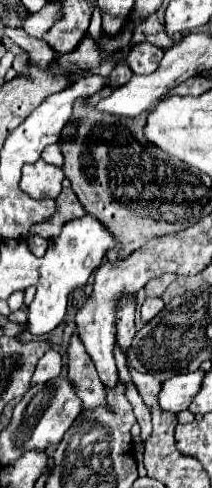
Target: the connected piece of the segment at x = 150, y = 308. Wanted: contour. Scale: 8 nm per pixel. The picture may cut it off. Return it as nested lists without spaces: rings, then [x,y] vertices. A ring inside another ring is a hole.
[[[145,298],[145,302],[140,308],[140,314],[143,321],[149,322],[153,316],[157,316],[163,308],[163,300],[161,298]]]

